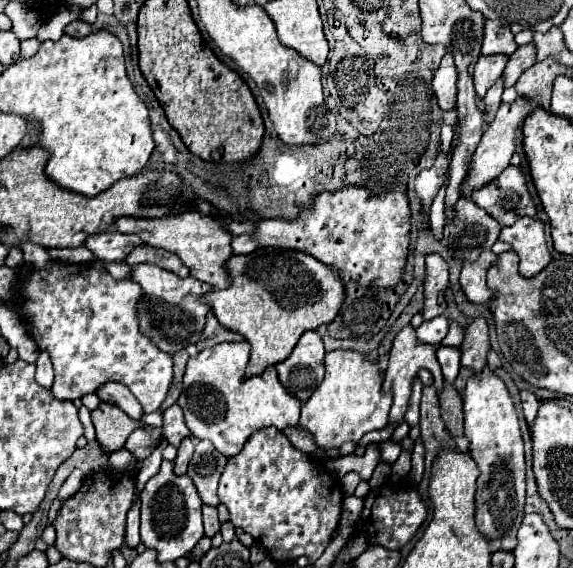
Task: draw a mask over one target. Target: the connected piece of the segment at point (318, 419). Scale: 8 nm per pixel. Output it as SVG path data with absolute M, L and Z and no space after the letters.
M334 349L326 353L326 377L320 383L320 387L312 393L312 397L302 405L302 415L300 415L300 429L308 431L314 435L318 447L330 449L330 447L340 447L346 441L360 441L368 431L384 429L388 425L388 413L392 407L392 393L384 393L382 381L384 381L384 371L378 367L378 359L370 361L368 355L352 349Z

